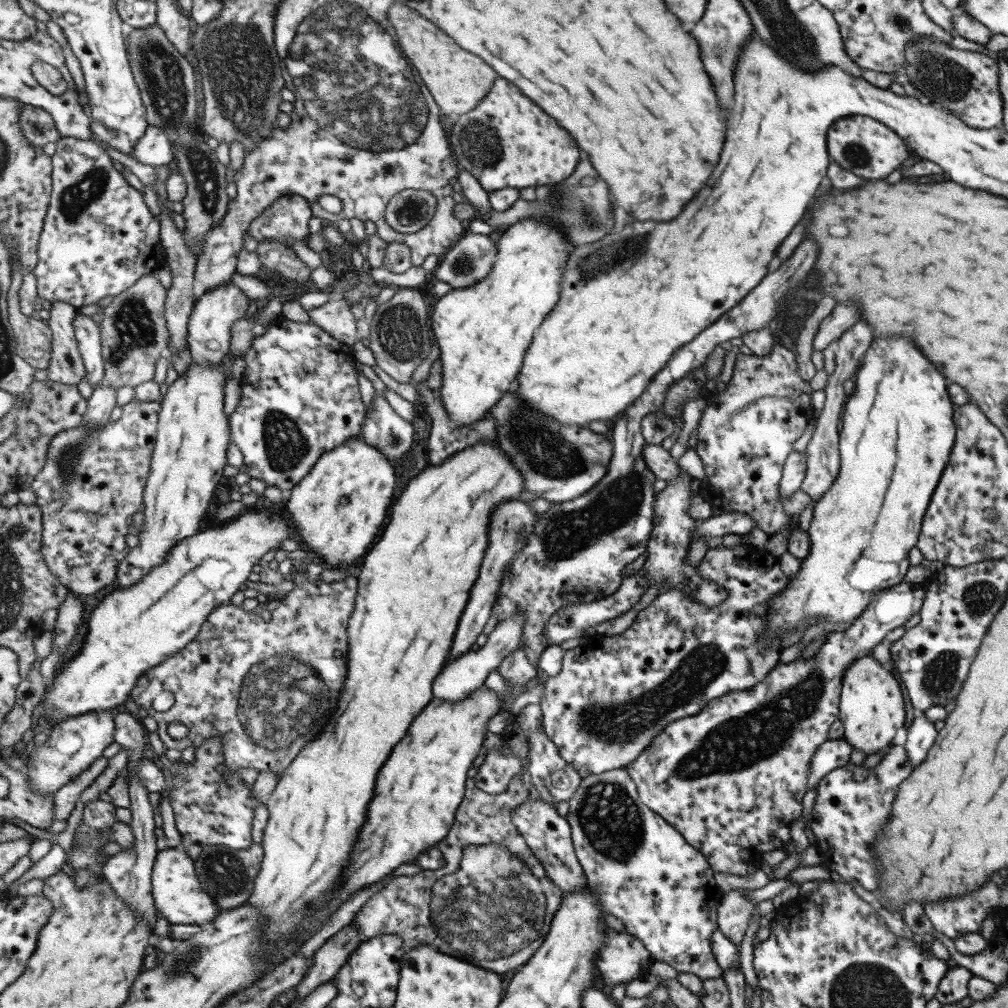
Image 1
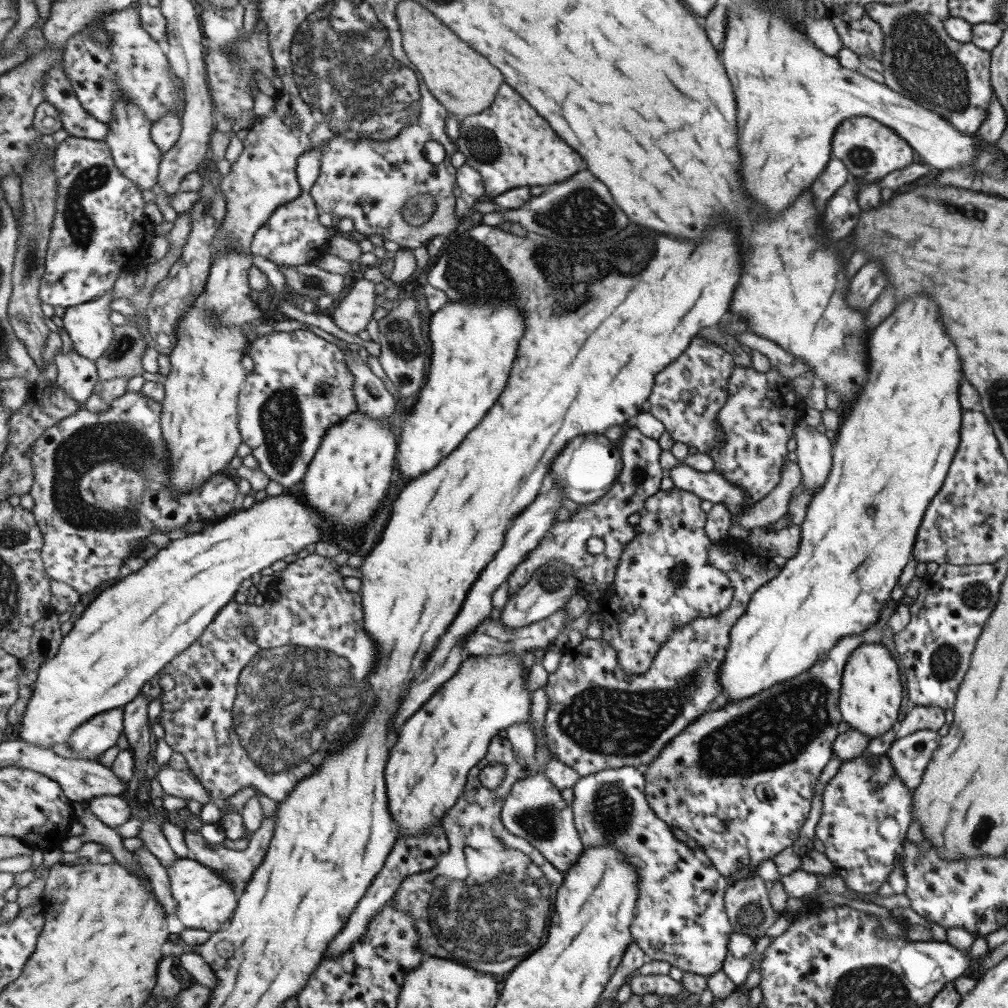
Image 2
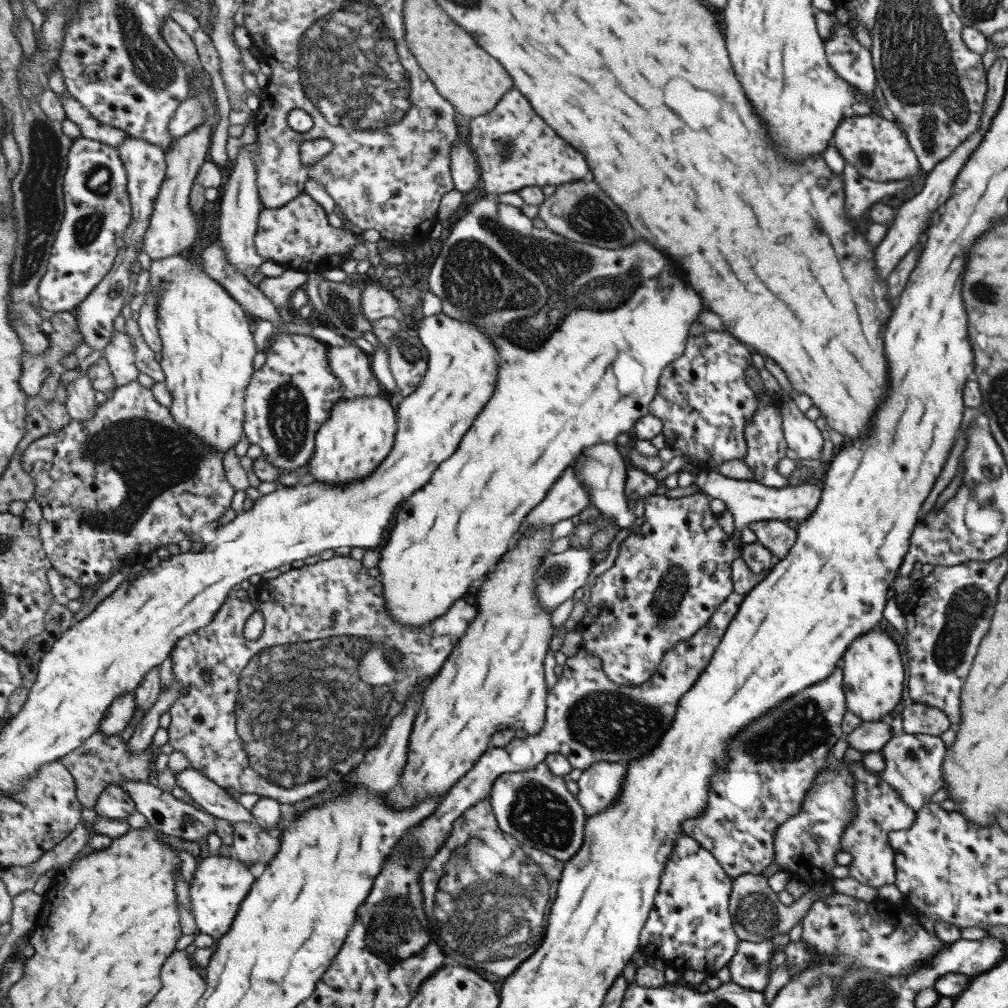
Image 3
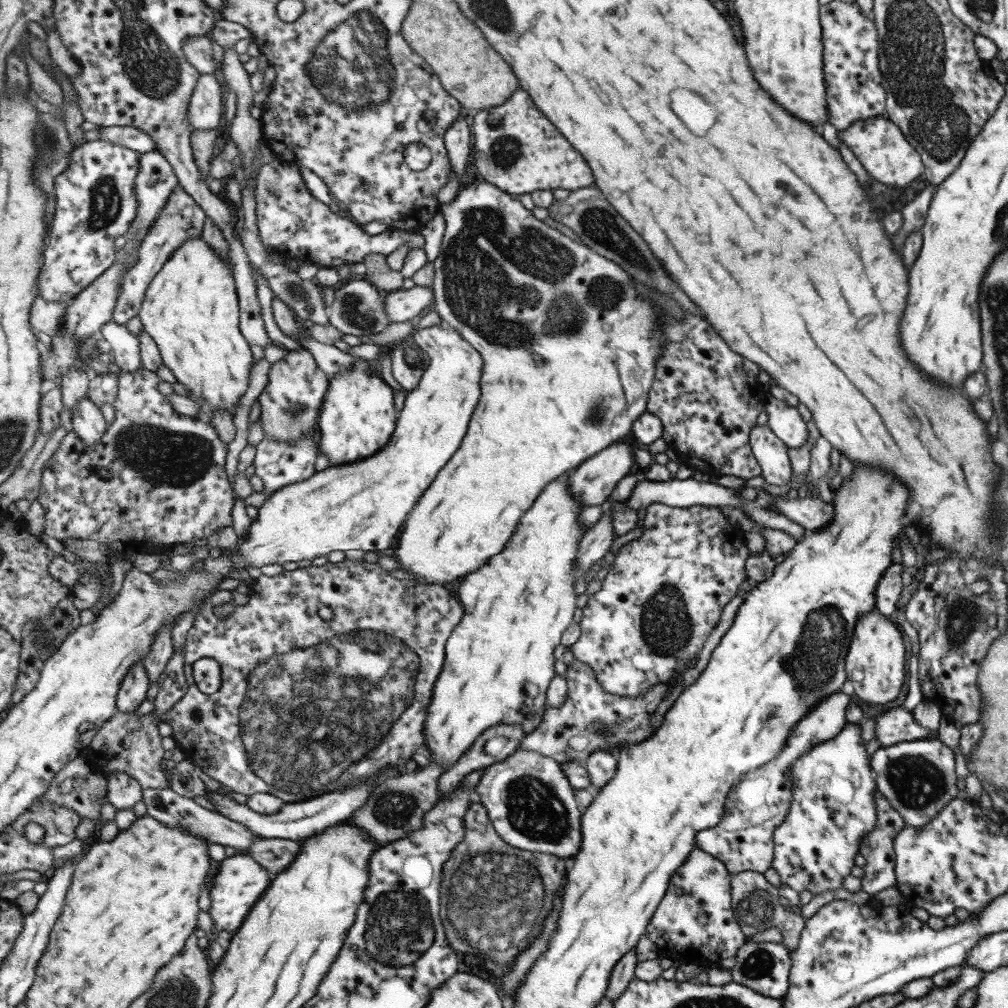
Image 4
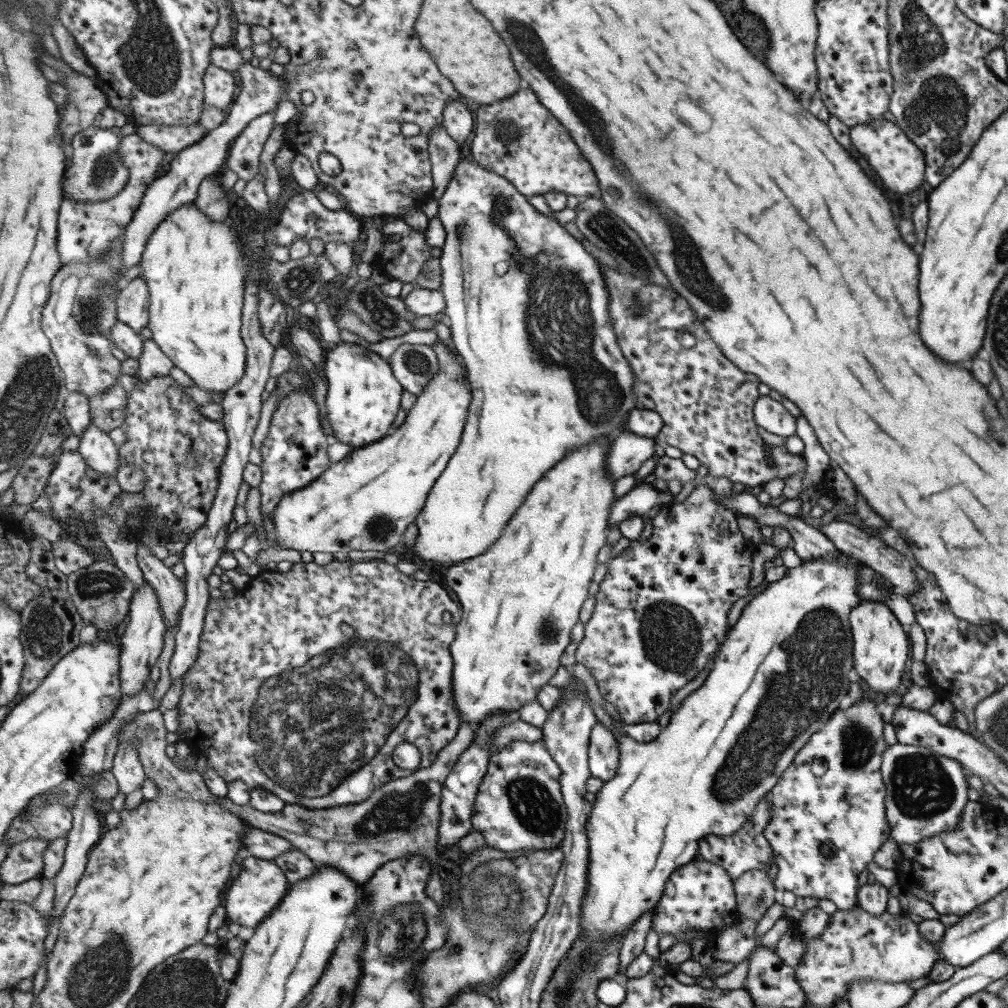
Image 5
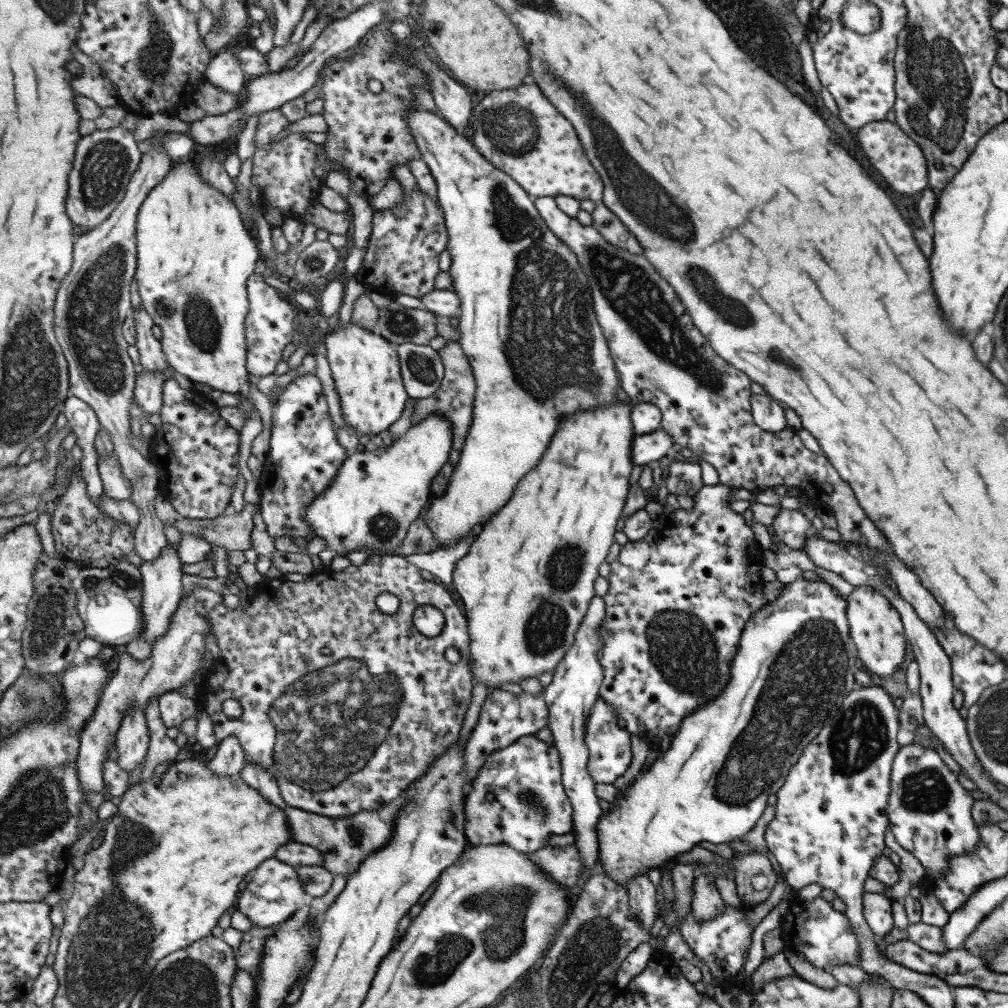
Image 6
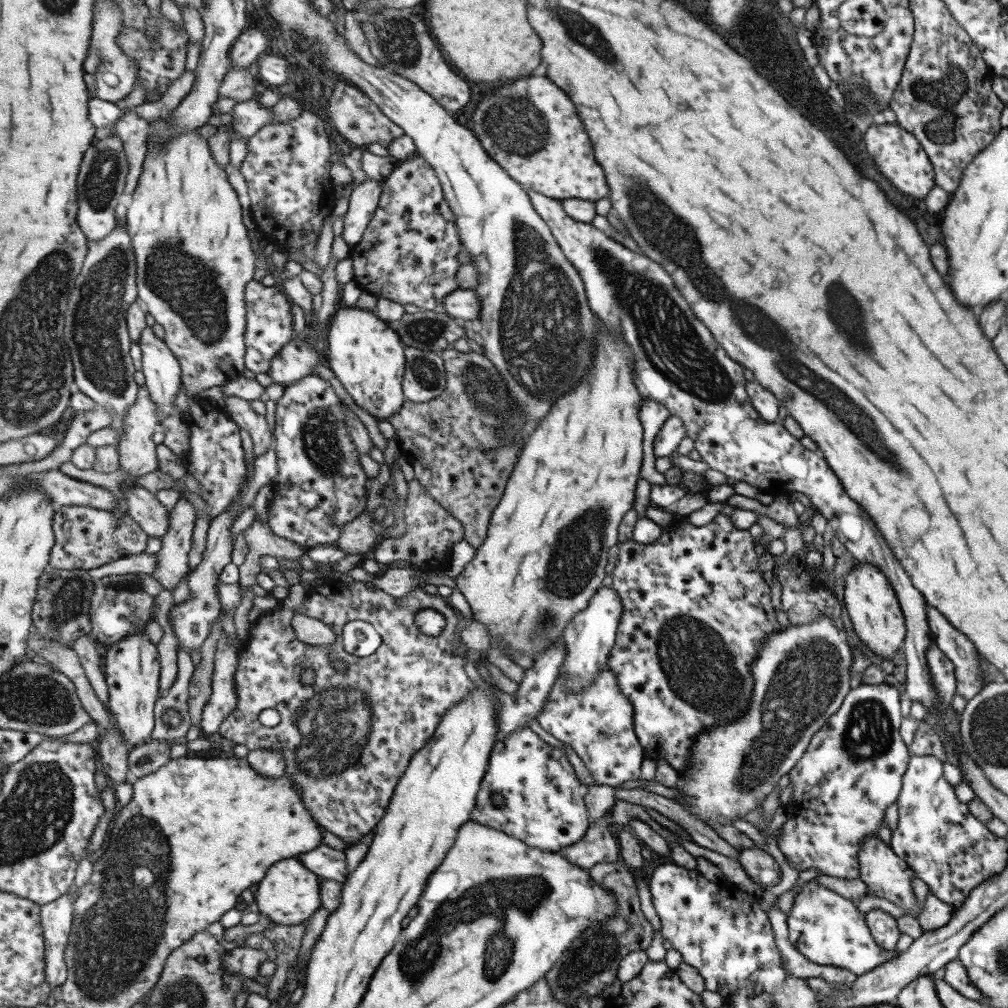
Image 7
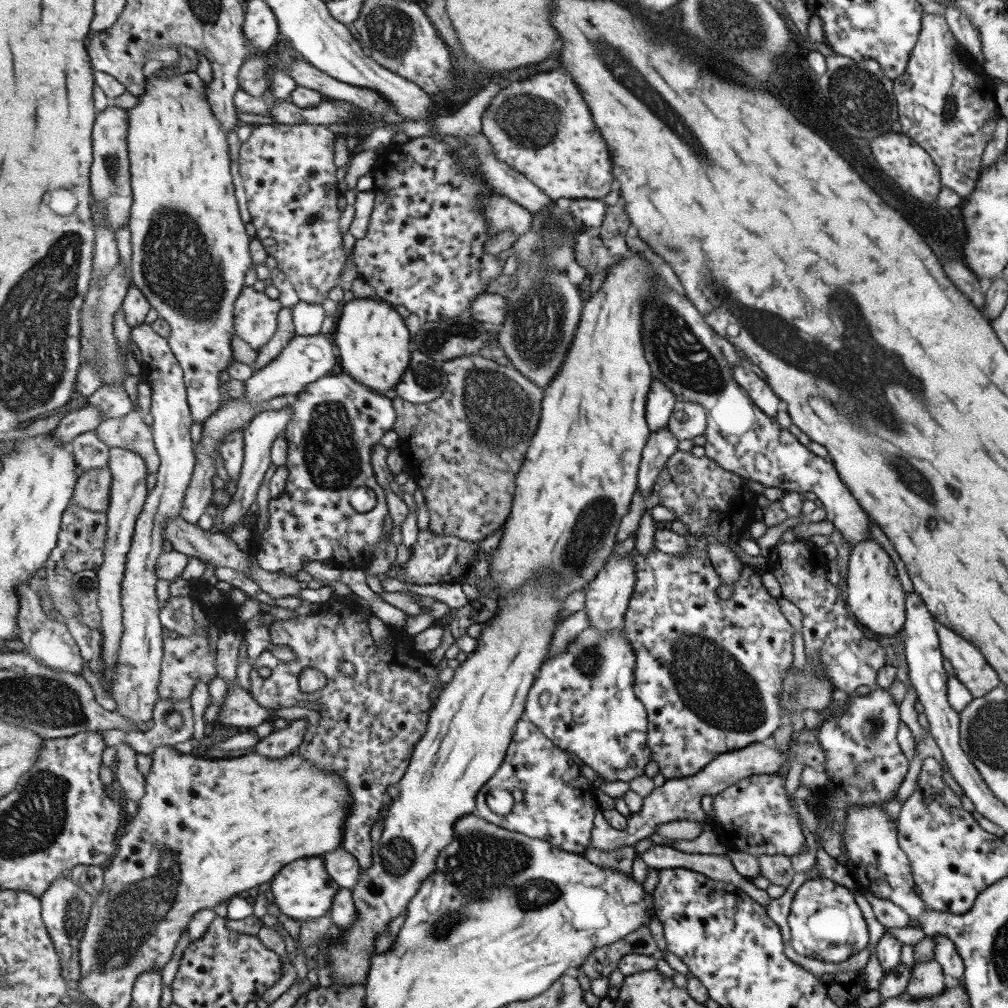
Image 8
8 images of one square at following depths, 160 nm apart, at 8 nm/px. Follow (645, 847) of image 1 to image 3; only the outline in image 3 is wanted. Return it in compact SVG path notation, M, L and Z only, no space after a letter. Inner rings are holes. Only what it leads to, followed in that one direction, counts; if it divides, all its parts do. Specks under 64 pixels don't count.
M602 760L582 771L577 780L578 799L587 818L603 812L613 804L622 791L626 764ZM681 835L664 862L652 909L641 930L641 948L648 960L659 958L681 974L686 970L715 974L735 954L738 938L732 929L728 896L732 879L713 856L690 836Z

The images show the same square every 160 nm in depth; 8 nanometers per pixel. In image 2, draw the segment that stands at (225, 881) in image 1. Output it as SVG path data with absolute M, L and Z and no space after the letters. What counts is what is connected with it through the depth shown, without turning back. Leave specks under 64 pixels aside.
M278 809L271 816L264 819L261 828L252 834L248 841L248 847L244 851L236 851L221 845L208 844L199 832L186 831L187 844L197 854L196 860L209 868L213 868L215 872L221 872L222 876L226 877L226 880L230 880L230 883L234 885L235 892L237 892L238 901L241 900L241 897L249 887L248 884L252 881L255 871L263 864L266 858L268 848L275 834L277 813Z

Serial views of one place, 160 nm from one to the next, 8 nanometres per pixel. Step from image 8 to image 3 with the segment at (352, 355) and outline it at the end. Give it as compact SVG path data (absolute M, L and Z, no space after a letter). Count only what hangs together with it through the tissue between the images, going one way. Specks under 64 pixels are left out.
M386 394L355 396L341 399L330 419L316 435L314 458L307 469L315 481L327 484L353 484L378 471L393 450L398 432L398 411L391 406Z

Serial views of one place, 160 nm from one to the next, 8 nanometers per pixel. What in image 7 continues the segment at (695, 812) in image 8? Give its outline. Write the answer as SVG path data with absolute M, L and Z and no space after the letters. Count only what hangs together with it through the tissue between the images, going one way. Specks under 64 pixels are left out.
M607 810L591 825L583 838L571 848L563 849L559 854L567 857L573 864L589 869L598 862L613 862L617 860L619 848L611 824L605 821L609 814Z

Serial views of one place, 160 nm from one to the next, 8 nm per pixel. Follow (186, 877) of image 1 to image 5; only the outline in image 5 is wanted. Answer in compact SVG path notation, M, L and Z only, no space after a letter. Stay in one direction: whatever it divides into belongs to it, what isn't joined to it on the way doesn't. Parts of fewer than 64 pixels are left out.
M250 856L243 860L239 876L233 880L226 893L224 908L229 921L247 928L256 928L266 916L277 910L290 892L290 881L287 875L274 861Z

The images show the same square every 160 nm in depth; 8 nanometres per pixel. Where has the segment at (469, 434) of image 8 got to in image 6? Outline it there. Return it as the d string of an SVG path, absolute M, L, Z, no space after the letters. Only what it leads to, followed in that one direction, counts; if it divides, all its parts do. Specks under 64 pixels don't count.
M448 340L444 347L438 351L446 367L446 379L443 380L442 387L435 395L417 400L414 406L414 414L411 418L411 424L416 425L421 423L422 420L429 419L431 415L445 415L454 426L454 447L452 448L450 459L435 477L432 487L433 495L437 497L446 495L447 490L449 490L451 475L455 474L455 470L457 470L457 466L461 462L462 448L465 447L468 433L474 422L474 404L478 390L478 378L475 377L470 357L466 355L466 351L460 342Z

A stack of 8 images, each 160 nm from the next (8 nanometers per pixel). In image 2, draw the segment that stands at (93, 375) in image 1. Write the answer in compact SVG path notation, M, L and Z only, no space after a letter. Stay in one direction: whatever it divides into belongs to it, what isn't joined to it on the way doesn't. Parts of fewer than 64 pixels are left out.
M109 291L105 296L86 302L79 306L69 307L62 318L63 328L69 334L73 346L85 357L96 361L107 352L111 341L114 339L114 325L111 323L111 310L109 304L113 302L113 292Z

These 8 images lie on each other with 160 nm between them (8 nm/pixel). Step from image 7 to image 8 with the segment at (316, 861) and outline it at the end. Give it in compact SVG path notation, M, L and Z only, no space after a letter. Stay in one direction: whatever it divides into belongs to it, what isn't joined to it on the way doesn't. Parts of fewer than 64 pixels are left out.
M338 848L335 852L323 855L323 859L327 872L339 886L352 890L358 884L363 868L359 860L347 849Z

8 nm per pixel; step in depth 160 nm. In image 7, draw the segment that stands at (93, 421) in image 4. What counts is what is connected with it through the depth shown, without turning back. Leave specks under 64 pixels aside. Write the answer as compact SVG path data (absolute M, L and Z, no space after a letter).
M135 485L124 490L126 509L151 537L161 539L167 534L171 511L165 510L155 493Z

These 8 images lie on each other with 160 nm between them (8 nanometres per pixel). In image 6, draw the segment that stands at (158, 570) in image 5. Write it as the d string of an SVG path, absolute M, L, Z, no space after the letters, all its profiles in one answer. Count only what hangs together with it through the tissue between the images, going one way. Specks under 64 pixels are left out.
M155 131L151 134L151 144L153 149L142 156L137 173L133 174L132 180L126 190L124 199L119 206L111 213L111 216L95 230L87 232L87 234L77 237L74 252L74 266L70 270L70 274L63 279L62 287L58 290L58 298L55 303L55 320L57 326L55 334L58 341L62 344L66 353L68 364L71 371L71 392L77 395L81 400L87 401L94 411L98 414L103 429L107 429L108 433L114 440L115 454L118 456L119 462L122 464L122 471L132 484L132 501L142 508L142 517L139 526L136 526L135 544L136 551L143 557L144 561L157 560L161 556L162 550L167 546L167 536L165 536L165 524L158 518L155 512L155 503L157 498L163 495L164 488L159 478L159 469L153 464L149 456L145 458L141 452L133 449L129 432L131 430L131 406L134 392L138 380L138 373L135 372L135 363L129 356L129 343L124 335L124 324L127 317L134 314L133 306L131 306L131 282L135 279L138 271L138 214L146 198L155 187L161 185L163 180L167 179L167 175L171 173L171 168L175 162L165 151L165 143L163 138L170 135L168 131Z

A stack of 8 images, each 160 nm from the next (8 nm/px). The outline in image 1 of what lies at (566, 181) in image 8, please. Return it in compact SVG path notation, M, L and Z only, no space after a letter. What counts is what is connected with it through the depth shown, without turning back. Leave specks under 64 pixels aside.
M505 78L496 80L489 94L473 112L460 116L450 132L451 149L461 170L473 174L490 193L506 188L549 186L569 179L581 160L581 150L571 132L561 128L555 118L545 114L531 98L527 98L513 82Z

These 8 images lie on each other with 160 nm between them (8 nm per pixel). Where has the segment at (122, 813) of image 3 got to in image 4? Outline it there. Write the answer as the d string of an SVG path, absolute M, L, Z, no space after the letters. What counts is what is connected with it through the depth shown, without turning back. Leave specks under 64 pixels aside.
M115 772L108 784L108 802L116 810L127 810L143 800L143 791L142 784L135 777L126 772Z

